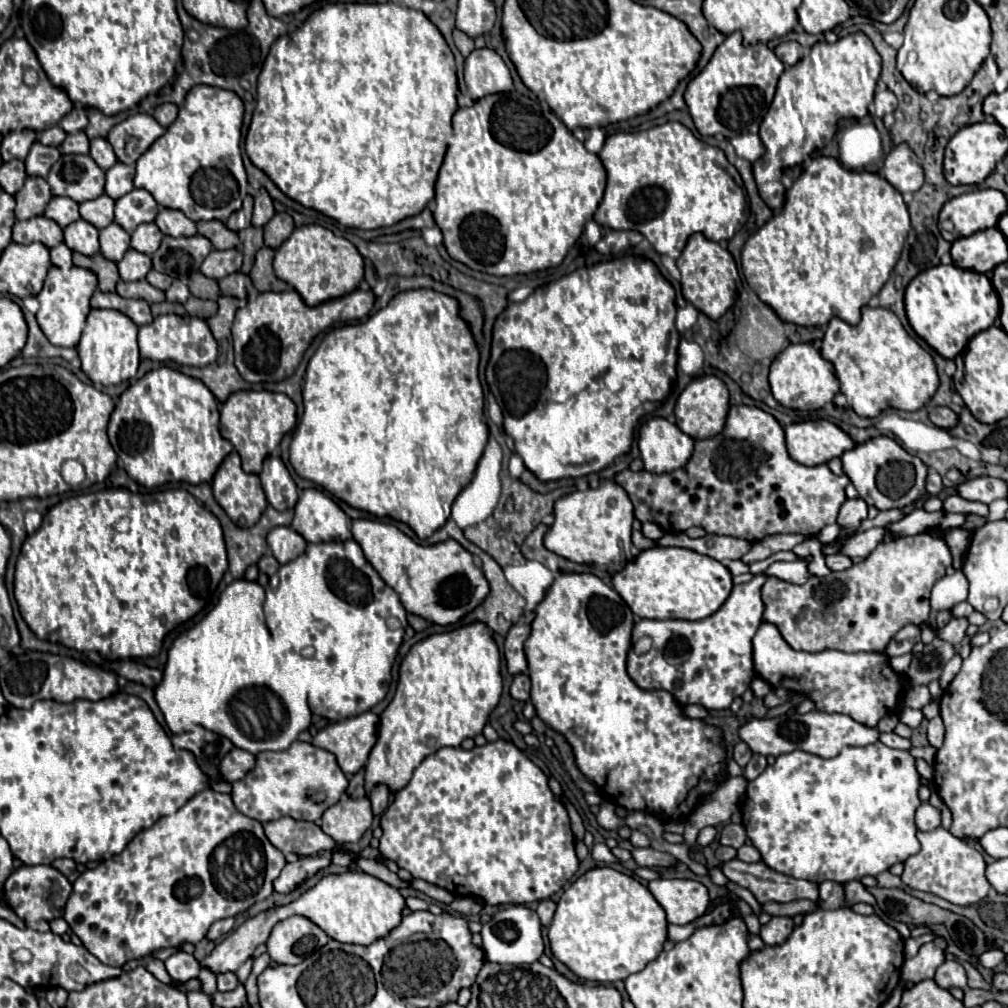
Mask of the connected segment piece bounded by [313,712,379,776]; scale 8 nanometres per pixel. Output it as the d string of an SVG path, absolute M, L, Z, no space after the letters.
M373 712L333 722L313 738L313 746L335 754L341 770L347 776L353 776L363 768L371 748L377 742L377 724L379 716Z

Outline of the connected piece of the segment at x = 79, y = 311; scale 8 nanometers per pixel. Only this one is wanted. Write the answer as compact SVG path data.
M53 266L49 270L43 290L37 296L39 312L35 314L35 318L39 328L53 346L65 346L65 348L77 346L81 338L81 330L85 326L85 318L91 310L89 300L95 290L97 290L97 276L91 270L81 270L77 266L73 266L71 270L57 270Z

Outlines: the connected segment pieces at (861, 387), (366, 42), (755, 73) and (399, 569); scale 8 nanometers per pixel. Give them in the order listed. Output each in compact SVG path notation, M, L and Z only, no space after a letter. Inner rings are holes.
M865 306L857 326L833 318L825 330L821 354L835 366L841 394L861 418L875 418L887 408L921 410L939 388L939 374L931 354L907 334L899 318L887 308Z
M391 2L325 4L323 8L315 10L301 28L277 38L277 42L271 46L271 54L263 64L256 89L255 109L245 138L245 152L249 160L259 170L263 170L277 184L277 188L291 200L303 204L305 208L313 208L341 222L343 226L375 230L381 226L393 226L403 218L419 214L427 206L427 202L435 196L437 172L445 156L445 146L453 134L451 118L457 110L457 74L455 74L455 58L451 54L451 48L447 46L445 38L441 38L437 26L433 26L433 22L429 22L429 18L425 18L425 14L421 14L419 10L403 8Z
M741 32L729 34L723 44L717 46L709 64L689 82L685 90L685 102L699 134L721 134L725 138L735 138L739 134L757 134L761 118L769 110L777 80L783 70L783 62L765 44L745 46Z
M355 520L351 534L383 582L399 594L405 610L431 624L457 624L489 596L489 582L483 570L475 566L473 554L453 538L433 546L421 546L413 544L413 540L397 526L377 520ZM449 578L457 578L457 582L441 586Z

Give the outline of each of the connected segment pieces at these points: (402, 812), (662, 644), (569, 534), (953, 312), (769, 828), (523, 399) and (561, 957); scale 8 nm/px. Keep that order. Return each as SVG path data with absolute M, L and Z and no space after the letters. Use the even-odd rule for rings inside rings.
M501 738L497 742L489 742L481 748L475 746L473 750L441 748L439 752L425 758L419 764L419 768L413 772L413 778L409 780L409 784L403 790L393 794L387 812L381 816L381 828L383 828L383 836L381 836L381 844L379 844L381 854L385 858L393 860L399 868L405 868L407 872L411 872L413 878L427 880L435 886L441 886L441 888L449 890L455 896L481 896L485 900L485 904L491 904L491 906L531 904L531 902L551 898L555 892L559 892L571 880L571 876L579 868L579 860L575 856L575 838L573 838L573 832L571 832L567 810L563 808L563 804L559 804L555 800L553 792L549 790L545 774L519 748L515 748L511 742L505 742Z
M757 574L751 582L733 586L731 596L727 602L709 618L689 622L689 620L637 620L633 628L633 642L637 642L641 636L649 636L653 640L651 650L647 654L629 654L627 660L627 670L631 680L645 690L661 688L669 690L677 702L689 706L689 704L699 704L707 710L721 710L729 708L733 698L741 696L751 680L755 678L753 670L753 658L751 658L751 640L761 624L761 614L763 614L763 602L761 602L761 586L765 584L767 574Z
M613 480L601 482L597 490L573 492L555 502L555 522L543 538L543 546L557 556L563 556L577 564L603 566L607 572L615 574L633 562L631 552L631 532L633 532L633 504L621 486Z
M949 264L949 266L927 268L921 274L917 274L917 278L913 278L913 282L905 290L905 310L907 310L911 328L915 330L915 334L919 338L923 338L943 358L955 358L967 346L969 338L973 338L977 332L989 328L997 320L1001 304L999 304L999 296L993 290L993 284L987 274L963 270L963 268Z
M883 742L843 748L829 760L793 750L777 756L773 766L767 766L749 782L743 804L743 826L769 868L817 884L825 880L847 884L851 880L861 880L863 876L877 876L921 850L913 820L915 810L921 804L919 788L921 776L915 768L915 758L907 750L895 750Z
M621 256L607 262L593 264L591 268L579 268L555 282L537 288L527 300L509 304L503 314L495 320L493 326L493 344L491 344L491 362L487 366L487 384L503 410L503 430L513 438L515 452L521 456L527 470L531 470L541 482L563 480L563 478L579 478L607 468L615 458L627 454L633 444L633 430L637 422L661 406L661 400L671 390L671 384L677 376L677 346L679 332L675 328L675 290L673 286L659 274L657 266L639 256Z
M603 866L585 872L563 892L547 936L553 956L577 978L613 984L625 980L629 974L641 972L659 956L667 940L667 920L643 884Z

